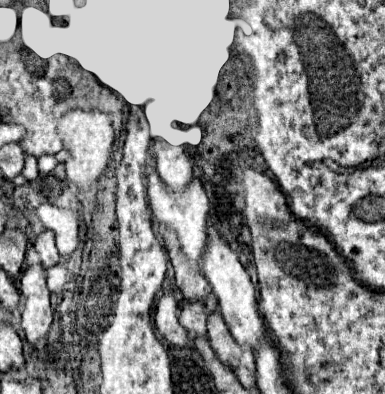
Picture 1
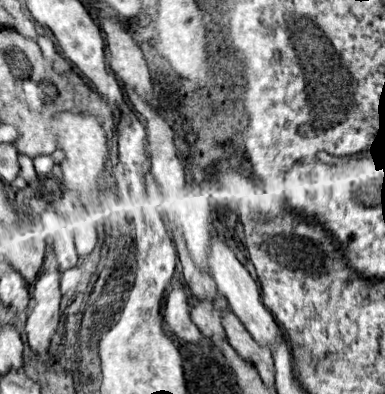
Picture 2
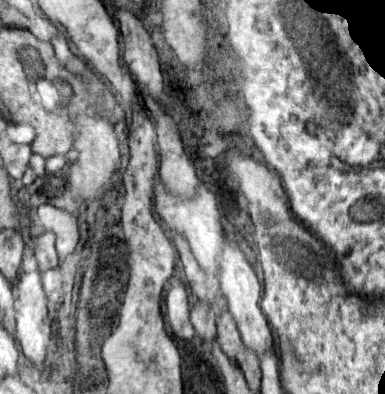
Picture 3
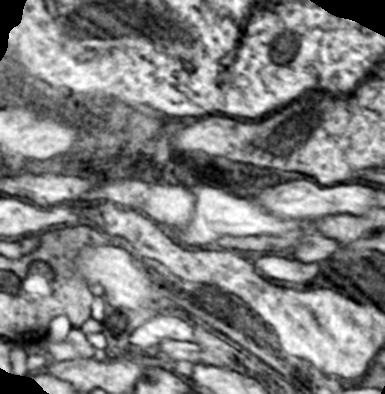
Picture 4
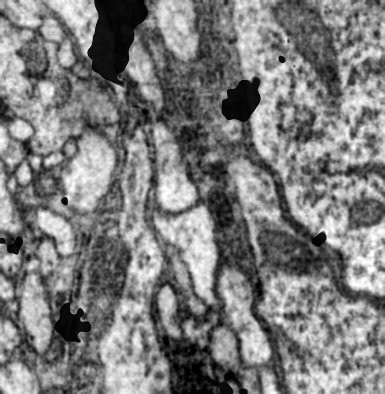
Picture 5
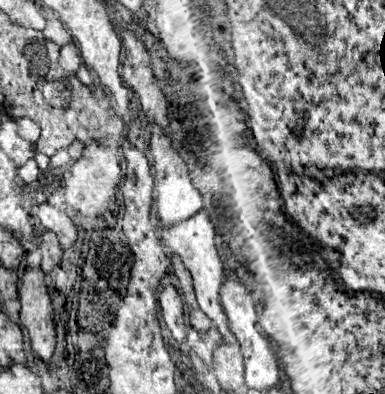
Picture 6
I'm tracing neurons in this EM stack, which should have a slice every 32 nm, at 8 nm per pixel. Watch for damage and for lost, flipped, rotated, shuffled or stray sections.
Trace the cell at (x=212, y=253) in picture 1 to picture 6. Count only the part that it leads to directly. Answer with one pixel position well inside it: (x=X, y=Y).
(x=261, y=371)

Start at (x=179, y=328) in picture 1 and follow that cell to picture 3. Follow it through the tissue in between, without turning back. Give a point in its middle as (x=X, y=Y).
(x=178, y=307)

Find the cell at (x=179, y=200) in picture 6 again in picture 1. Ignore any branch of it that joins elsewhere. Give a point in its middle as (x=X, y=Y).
(x=173, y=165)

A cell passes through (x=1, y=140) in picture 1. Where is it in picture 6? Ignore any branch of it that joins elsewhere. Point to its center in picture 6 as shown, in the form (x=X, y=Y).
(x=26, y=128)

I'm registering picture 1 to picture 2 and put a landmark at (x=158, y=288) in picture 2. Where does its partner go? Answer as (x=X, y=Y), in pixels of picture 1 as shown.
(x=147, y=293)

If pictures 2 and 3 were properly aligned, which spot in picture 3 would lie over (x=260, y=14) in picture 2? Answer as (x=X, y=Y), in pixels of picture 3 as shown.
(x=256, y=10)

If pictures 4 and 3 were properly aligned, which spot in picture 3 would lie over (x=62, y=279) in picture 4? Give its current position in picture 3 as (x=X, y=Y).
(x=66, y=115)

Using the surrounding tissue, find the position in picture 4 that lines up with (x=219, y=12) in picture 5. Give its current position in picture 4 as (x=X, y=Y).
(x=38, y=93)

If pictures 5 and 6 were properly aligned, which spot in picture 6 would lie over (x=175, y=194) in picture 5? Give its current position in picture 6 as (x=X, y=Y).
(x=177, y=199)

